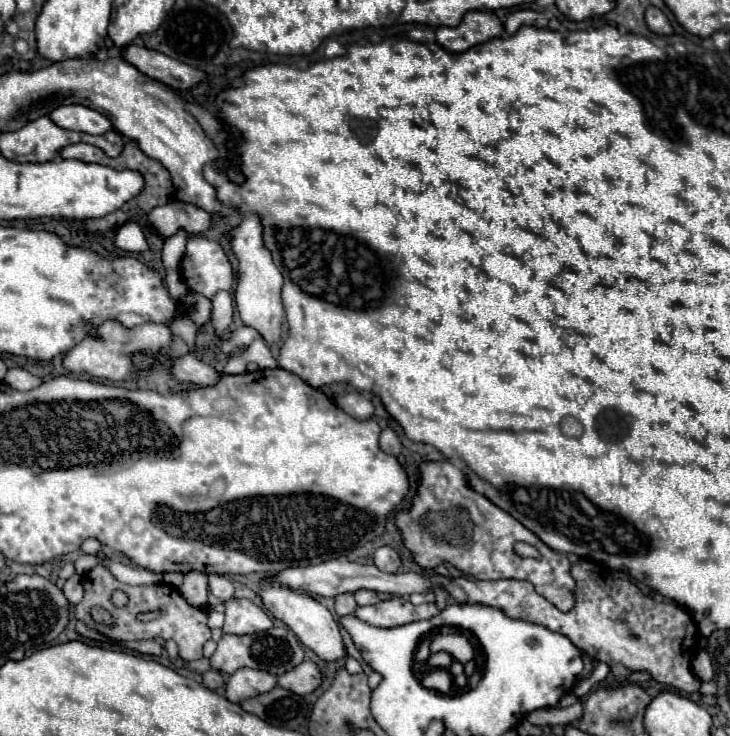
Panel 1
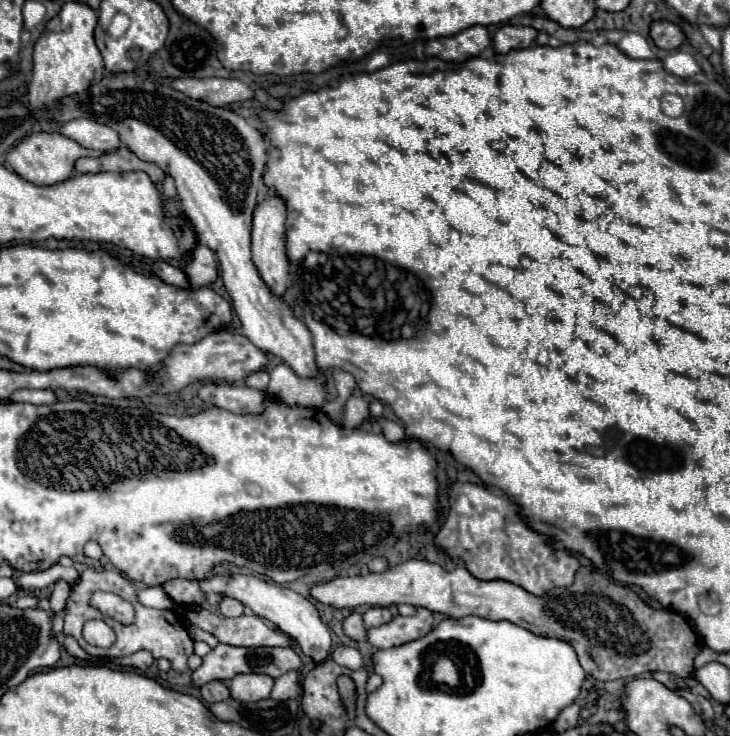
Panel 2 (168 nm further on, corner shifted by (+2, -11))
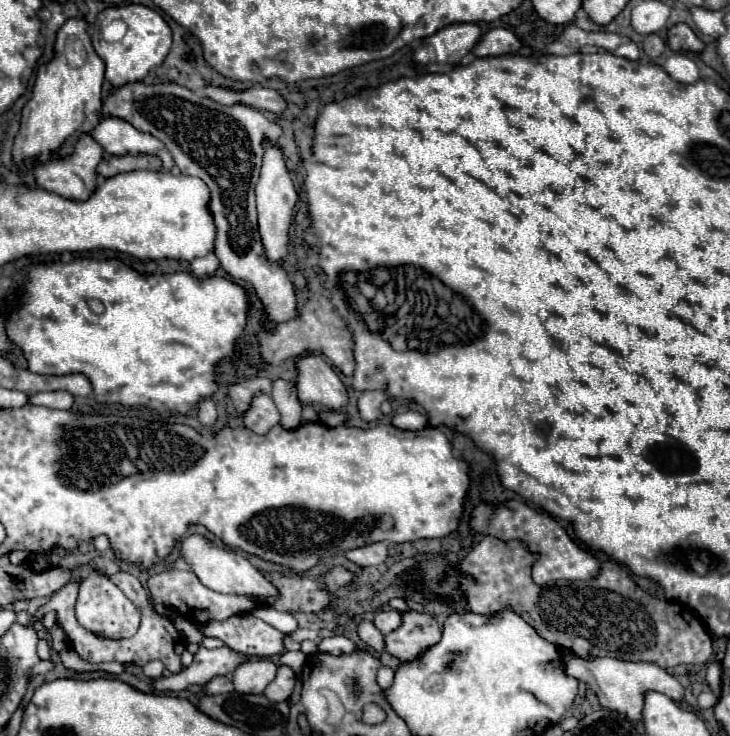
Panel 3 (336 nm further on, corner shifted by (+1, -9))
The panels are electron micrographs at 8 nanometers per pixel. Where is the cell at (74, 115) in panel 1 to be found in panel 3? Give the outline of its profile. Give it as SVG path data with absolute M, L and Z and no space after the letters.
M102 117L100 123L88 133L96 143L102 145L102 149L110 155L126 155L126 153L154 153L162 159L162 165L166 171L174 167L174 161L170 153L166 153L166 147L142 133L136 131L130 123L122 119L112 119L112 117Z

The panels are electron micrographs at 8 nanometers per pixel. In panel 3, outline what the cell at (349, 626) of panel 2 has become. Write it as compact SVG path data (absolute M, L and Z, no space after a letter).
M360 621L358 623L358 637L366 643L366 645L370 645L370 647L374 647L376 651L382 651L384 649L384 635L374 627L374 623L372 621Z

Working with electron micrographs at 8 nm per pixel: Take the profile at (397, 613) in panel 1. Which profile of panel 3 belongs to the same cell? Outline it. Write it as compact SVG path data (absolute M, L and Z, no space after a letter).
M406 611L402 613L402 625L384 635L386 651L400 661L412 661L420 657L428 647L440 641L440 627L428 613Z

